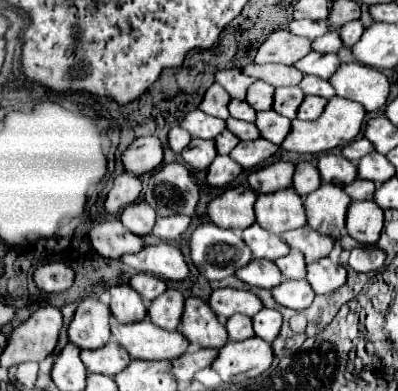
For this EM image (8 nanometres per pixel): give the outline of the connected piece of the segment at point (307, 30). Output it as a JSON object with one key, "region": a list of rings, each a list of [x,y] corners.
{"region":[[[310,19],[292,21],[292,23],[288,25],[288,29],[290,29],[294,35],[302,35],[302,37],[308,37],[308,39],[312,39],[312,41],[328,31],[326,21],[310,21]]]}

